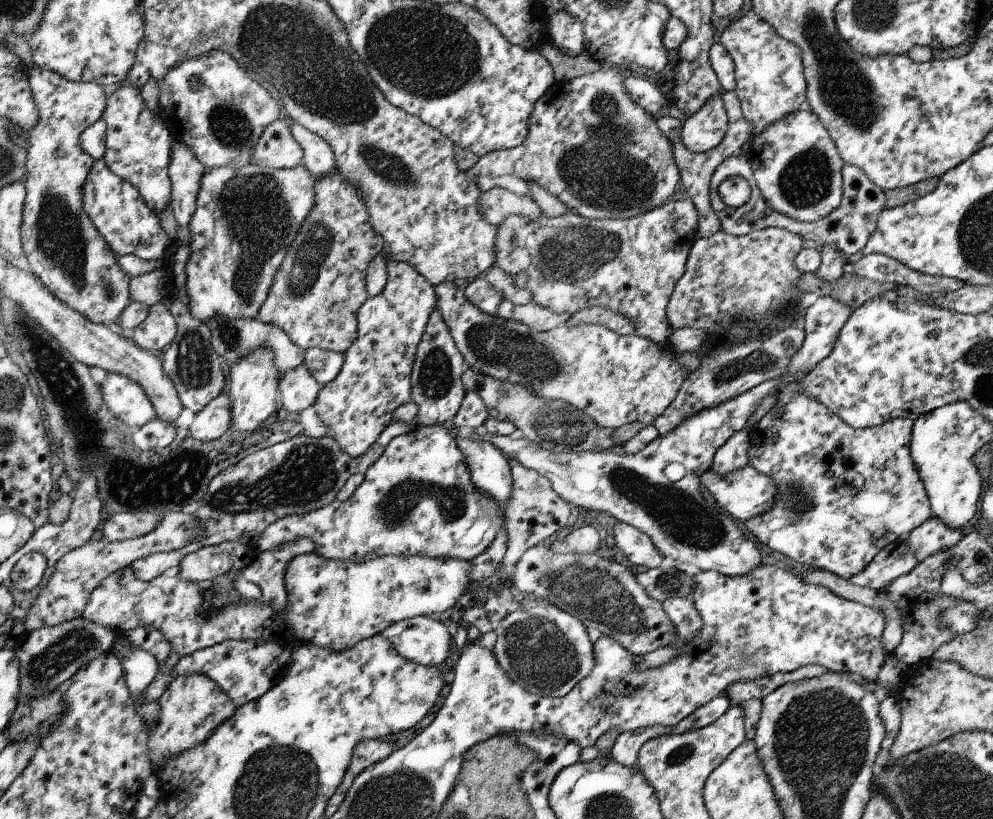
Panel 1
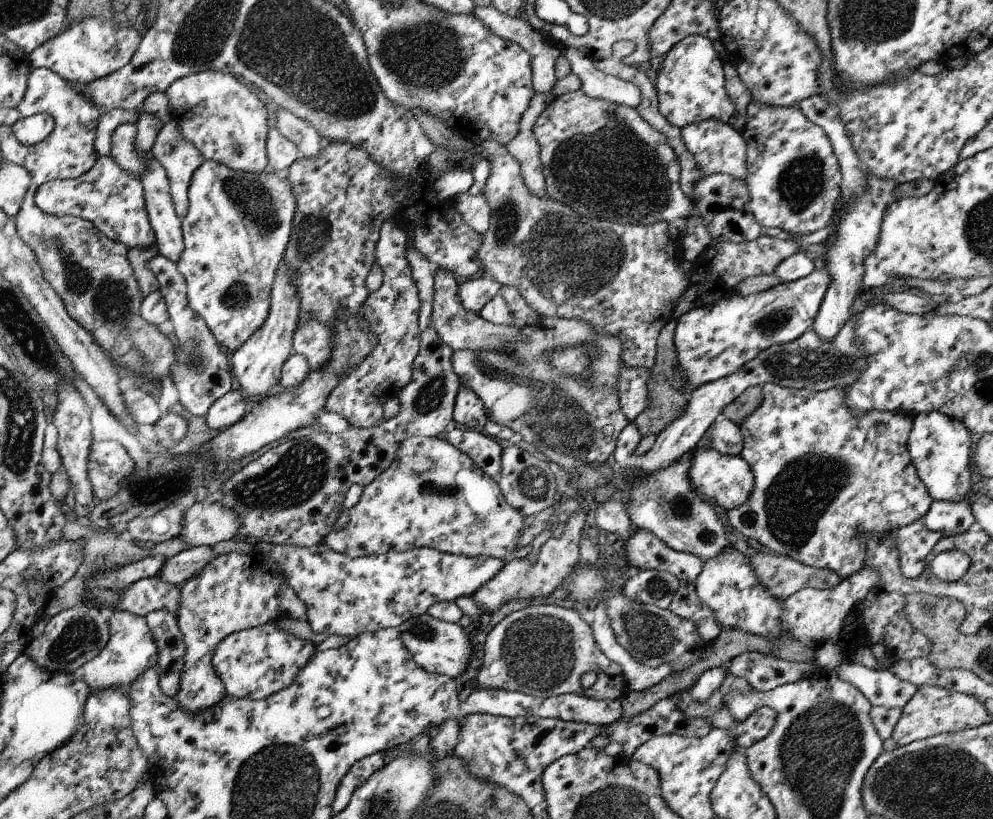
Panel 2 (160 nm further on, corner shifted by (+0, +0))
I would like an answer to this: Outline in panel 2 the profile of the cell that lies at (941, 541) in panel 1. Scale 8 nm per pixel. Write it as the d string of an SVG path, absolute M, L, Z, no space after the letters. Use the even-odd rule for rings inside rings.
M963 499L957 502L934 500L922 519L928 529L942 532L944 536L975 528L970 504Z

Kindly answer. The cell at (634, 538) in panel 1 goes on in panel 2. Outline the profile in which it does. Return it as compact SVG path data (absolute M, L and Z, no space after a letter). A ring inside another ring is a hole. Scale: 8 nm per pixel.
M609 497L608 500L597 503L594 517L598 528L607 532L615 532L618 540L624 541L632 533L626 508L617 498Z

